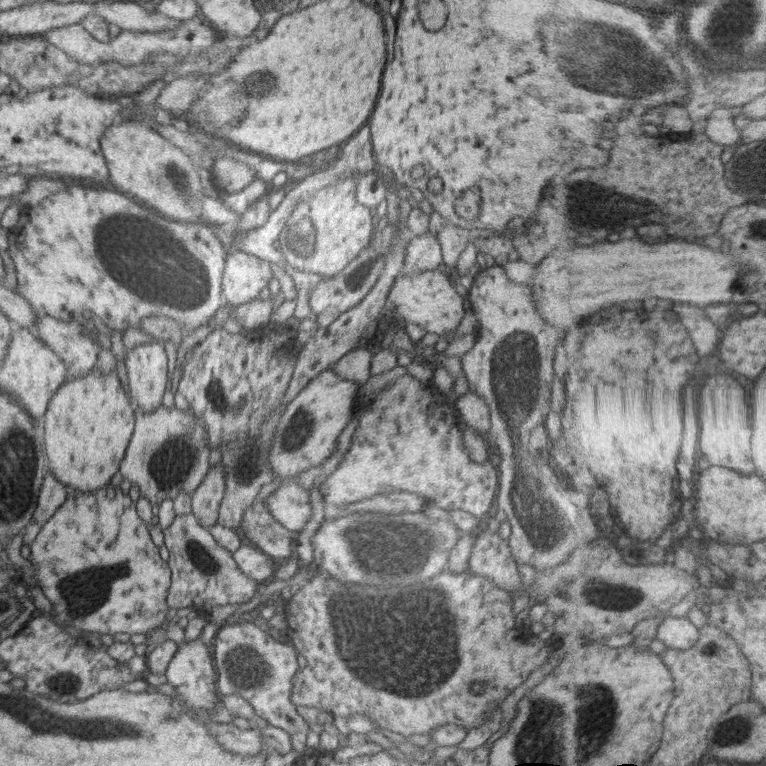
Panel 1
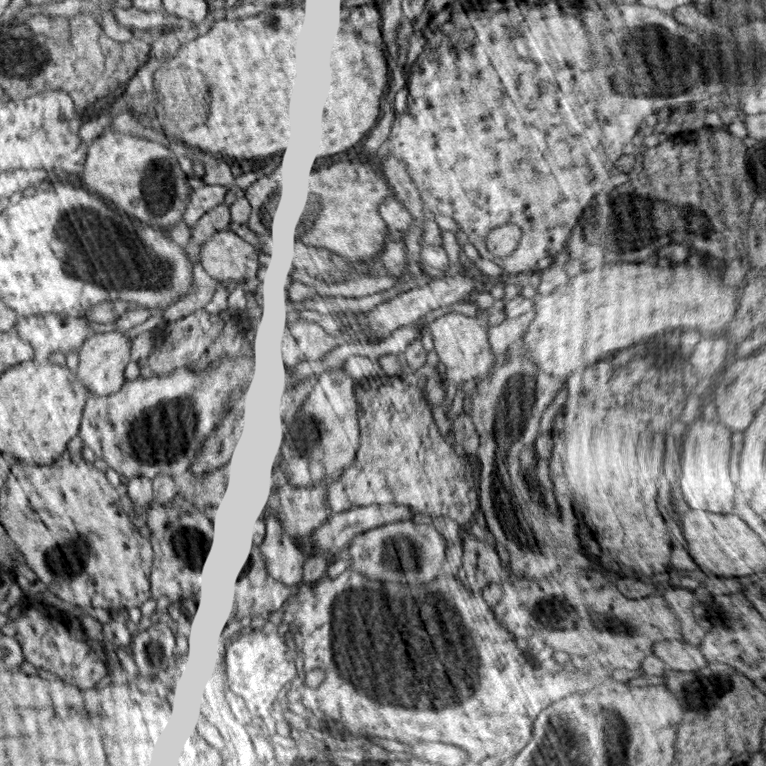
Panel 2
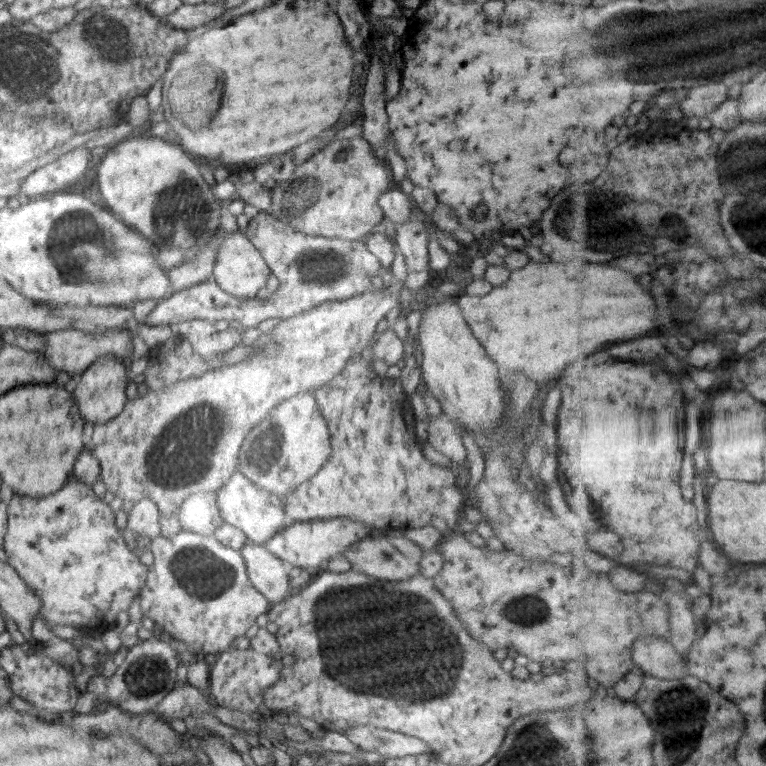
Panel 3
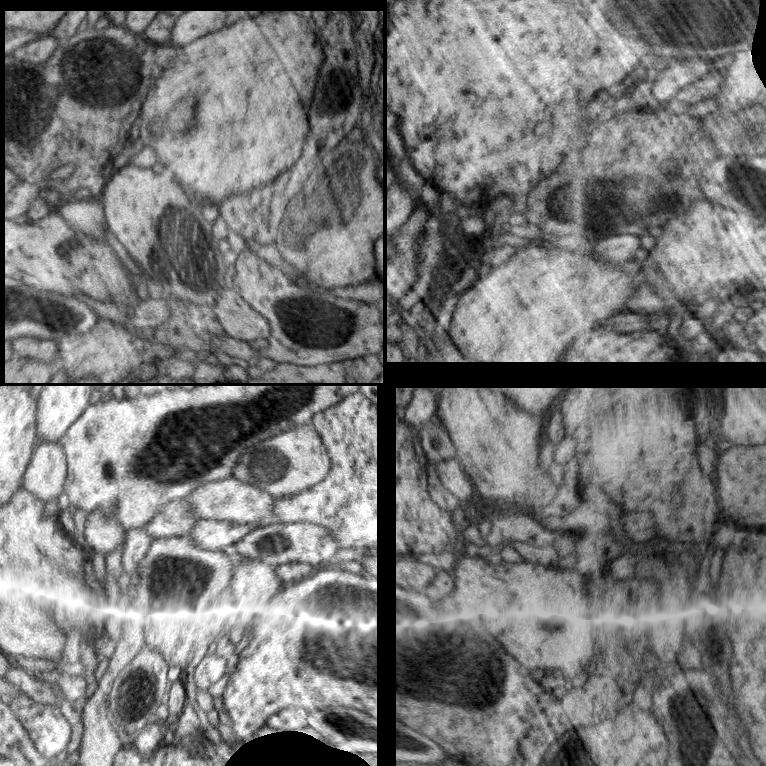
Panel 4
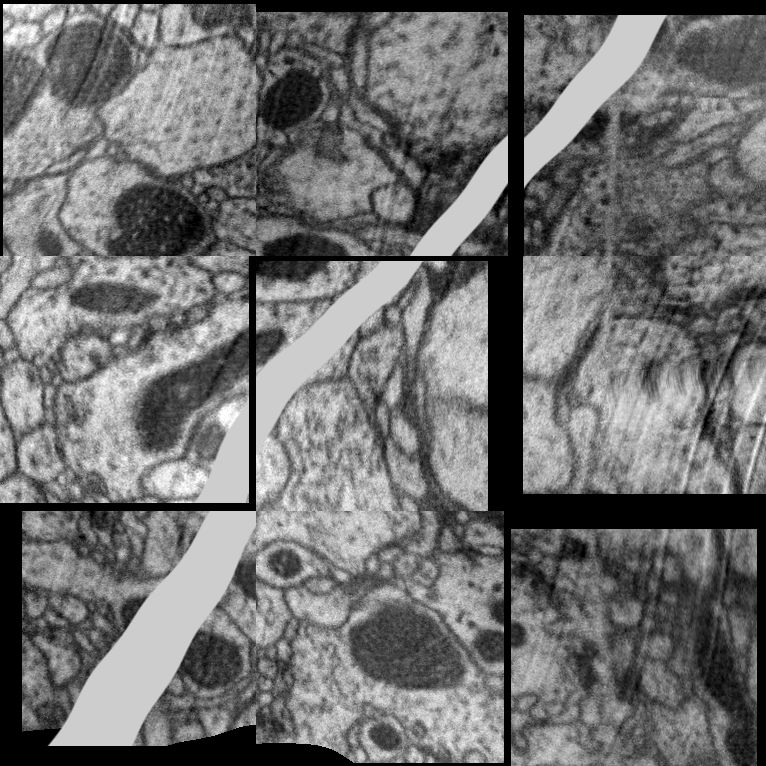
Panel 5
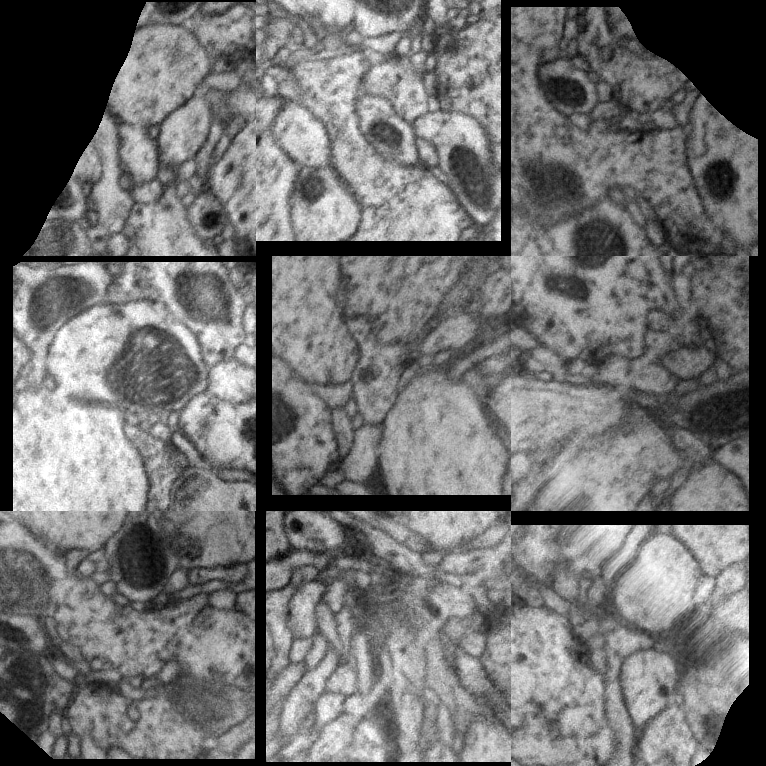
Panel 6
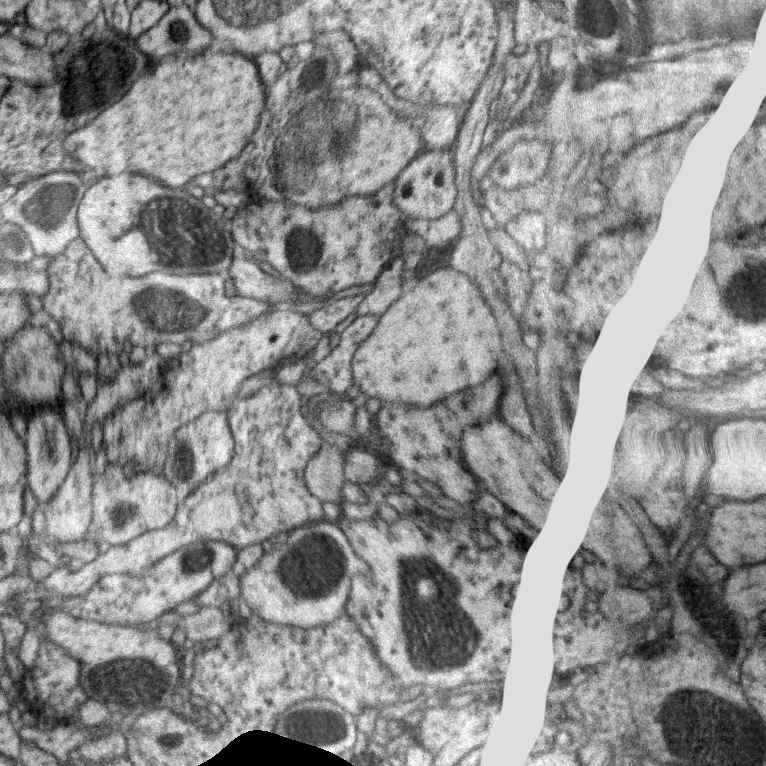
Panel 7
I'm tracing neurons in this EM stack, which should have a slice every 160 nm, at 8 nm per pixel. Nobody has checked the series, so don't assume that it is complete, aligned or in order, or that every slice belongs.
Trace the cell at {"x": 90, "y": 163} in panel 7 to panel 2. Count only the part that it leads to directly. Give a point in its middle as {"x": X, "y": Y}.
{"x": 270, "y": 85}

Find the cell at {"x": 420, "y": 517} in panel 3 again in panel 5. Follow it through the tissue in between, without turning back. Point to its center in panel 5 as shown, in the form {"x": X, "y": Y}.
{"x": 343, "y": 496}

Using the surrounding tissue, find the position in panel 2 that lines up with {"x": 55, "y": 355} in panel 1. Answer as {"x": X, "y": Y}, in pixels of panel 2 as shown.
{"x": 14, "y": 342}

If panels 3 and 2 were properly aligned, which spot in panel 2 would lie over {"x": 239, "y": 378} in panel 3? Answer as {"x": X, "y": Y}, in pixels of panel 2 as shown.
{"x": 227, "y": 362}

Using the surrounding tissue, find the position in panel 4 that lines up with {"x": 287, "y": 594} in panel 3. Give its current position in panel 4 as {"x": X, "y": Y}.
{"x": 271, "y": 585}

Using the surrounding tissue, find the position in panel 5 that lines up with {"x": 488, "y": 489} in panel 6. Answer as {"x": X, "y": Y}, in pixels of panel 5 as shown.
{"x": 559, "y": 328}

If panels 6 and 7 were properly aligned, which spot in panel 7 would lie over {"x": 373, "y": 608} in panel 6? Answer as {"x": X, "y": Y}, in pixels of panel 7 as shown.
{"x": 507, "y": 163}

